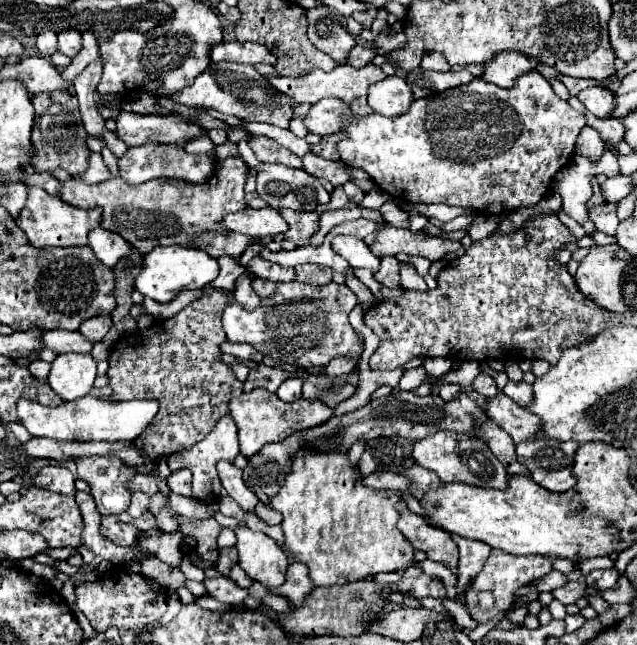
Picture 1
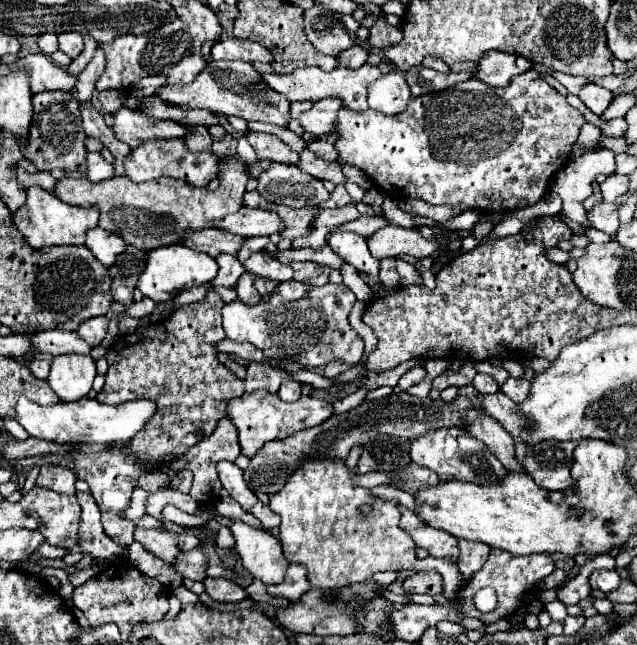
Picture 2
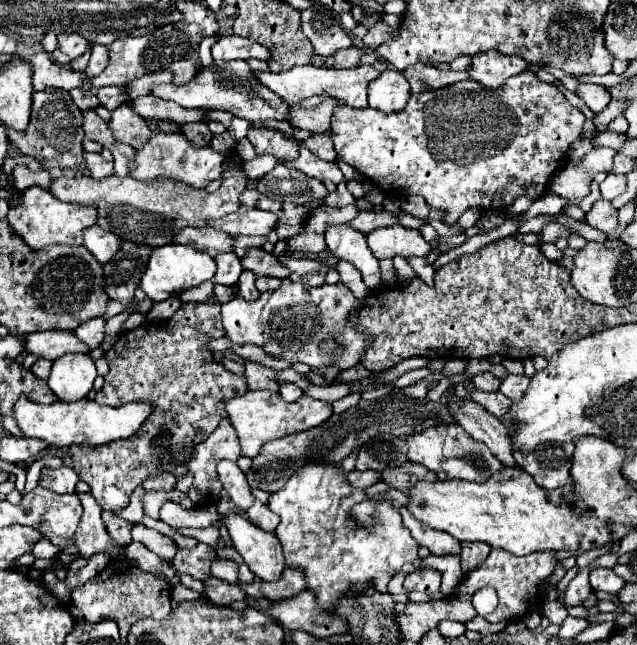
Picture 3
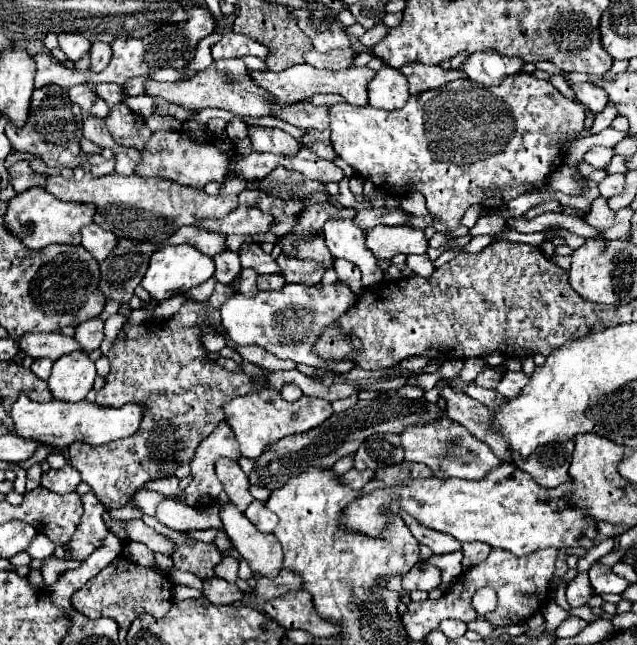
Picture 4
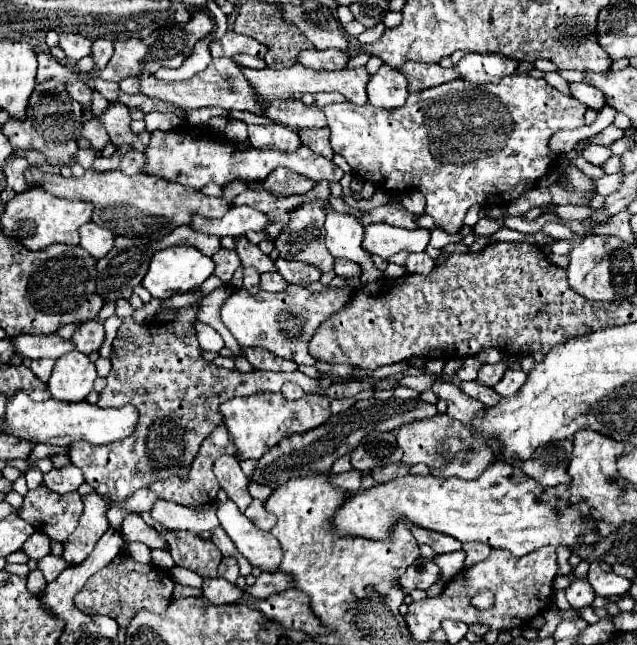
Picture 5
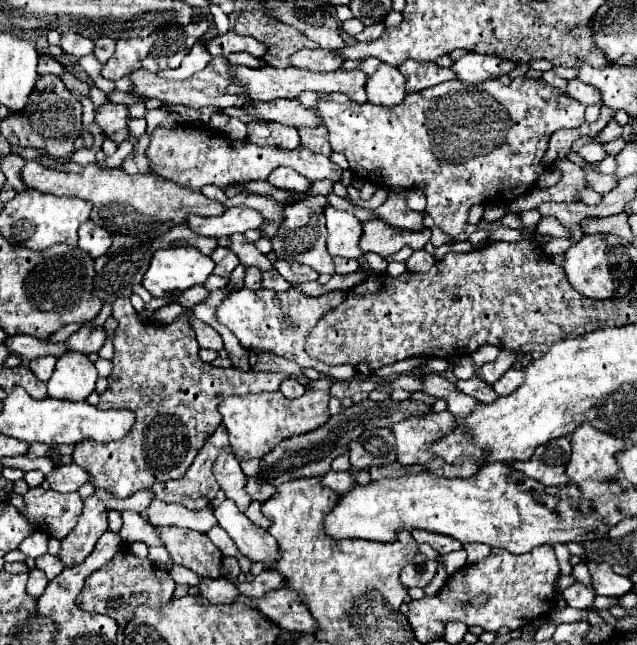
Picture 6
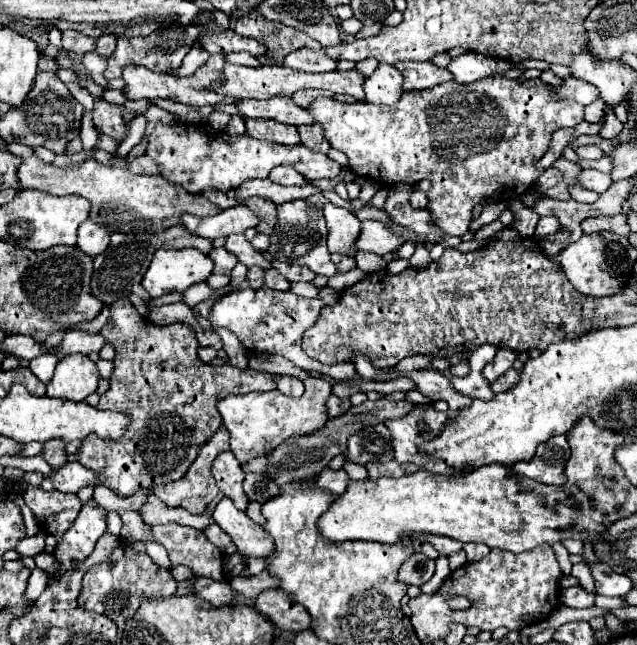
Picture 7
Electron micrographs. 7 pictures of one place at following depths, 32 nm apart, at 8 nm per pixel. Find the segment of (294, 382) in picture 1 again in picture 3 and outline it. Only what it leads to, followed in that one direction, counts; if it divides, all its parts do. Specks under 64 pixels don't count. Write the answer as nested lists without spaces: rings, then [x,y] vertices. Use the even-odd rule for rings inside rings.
[[[284,382],[284,384],[280,386],[280,396],[282,396],[286,402],[296,402],[296,400],[302,396],[302,390],[300,390],[296,384],[292,384],[292,382]]]

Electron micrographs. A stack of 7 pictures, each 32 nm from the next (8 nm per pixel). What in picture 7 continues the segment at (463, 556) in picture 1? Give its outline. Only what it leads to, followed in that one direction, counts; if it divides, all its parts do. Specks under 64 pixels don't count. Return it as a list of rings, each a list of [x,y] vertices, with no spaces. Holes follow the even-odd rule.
[[[465,543],[463,545],[463,550],[466,552],[467,563],[478,562],[478,560],[482,560],[488,552],[490,552],[490,548],[488,546],[484,546],[482,543]]]

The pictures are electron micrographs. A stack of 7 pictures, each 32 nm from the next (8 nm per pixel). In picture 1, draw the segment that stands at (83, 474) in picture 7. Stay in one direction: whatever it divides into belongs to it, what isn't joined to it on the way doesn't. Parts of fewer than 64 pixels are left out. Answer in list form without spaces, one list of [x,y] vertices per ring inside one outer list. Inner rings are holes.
[[[47,465],[34,478],[34,485],[60,494],[75,494],[75,481],[66,466]]]

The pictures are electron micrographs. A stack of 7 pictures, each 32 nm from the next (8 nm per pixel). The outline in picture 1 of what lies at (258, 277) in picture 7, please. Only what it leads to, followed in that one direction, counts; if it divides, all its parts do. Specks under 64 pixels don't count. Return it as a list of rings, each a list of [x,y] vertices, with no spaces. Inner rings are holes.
[[[240,276],[240,280],[236,280],[236,290],[234,290],[234,302],[240,304],[246,310],[254,310],[260,304],[260,298],[256,296],[256,292],[252,290],[252,280],[246,276]]]

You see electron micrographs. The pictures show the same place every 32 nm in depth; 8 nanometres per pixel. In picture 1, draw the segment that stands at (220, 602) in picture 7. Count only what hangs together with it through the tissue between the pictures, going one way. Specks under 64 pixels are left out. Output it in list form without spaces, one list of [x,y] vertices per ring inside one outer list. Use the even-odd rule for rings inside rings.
[[[224,576],[206,578],[204,586],[212,598],[216,598],[224,604],[238,604],[248,596],[248,590],[240,588],[236,582],[232,582],[230,578],[224,578]]]

